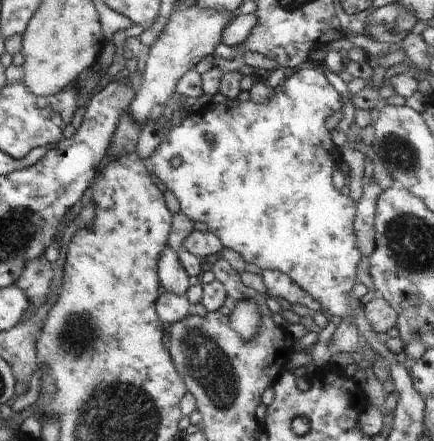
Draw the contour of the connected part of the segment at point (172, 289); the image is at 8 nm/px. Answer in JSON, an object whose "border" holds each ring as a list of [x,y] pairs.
{"border":[[[170,245],[164,247],[156,269],[158,281],[168,293],[185,295],[188,287],[191,286],[188,282],[189,275],[184,271],[184,267],[178,259],[178,252],[172,251]]]}

